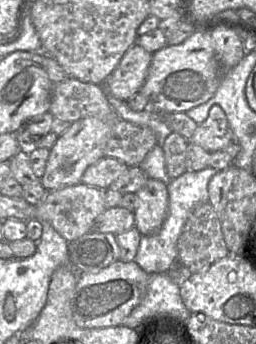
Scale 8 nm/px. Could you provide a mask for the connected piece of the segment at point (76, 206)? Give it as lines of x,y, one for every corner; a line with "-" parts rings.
81,182
47,192
45,197
35,205
34,219
49,222
67,242
71,242
91,232
96,218
106,209
105,190

